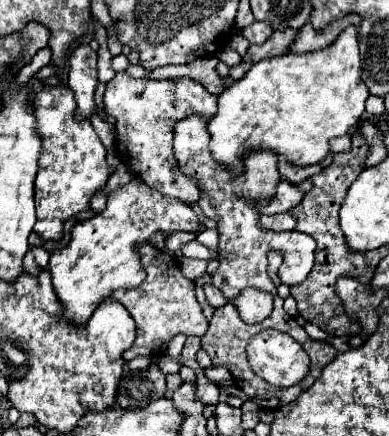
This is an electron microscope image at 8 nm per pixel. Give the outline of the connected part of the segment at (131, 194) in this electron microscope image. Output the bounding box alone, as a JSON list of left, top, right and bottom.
[49,181,199,327]

